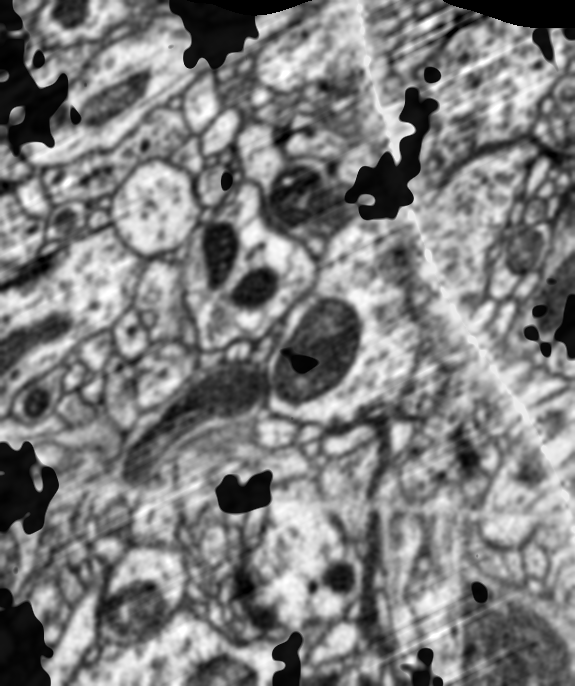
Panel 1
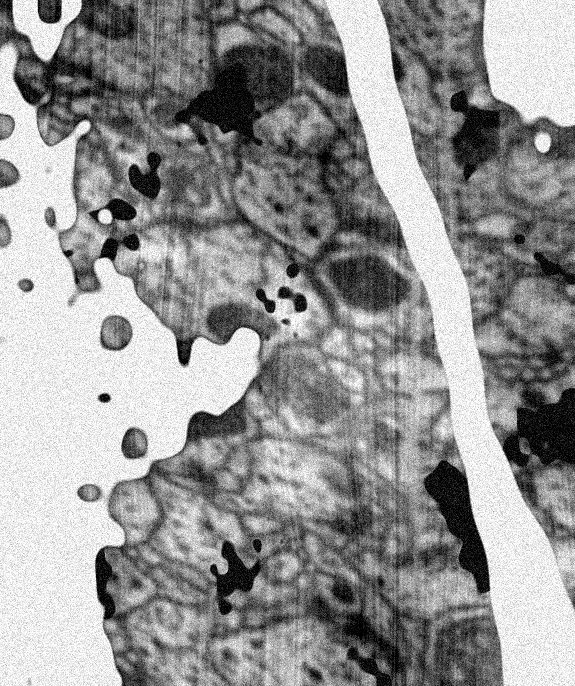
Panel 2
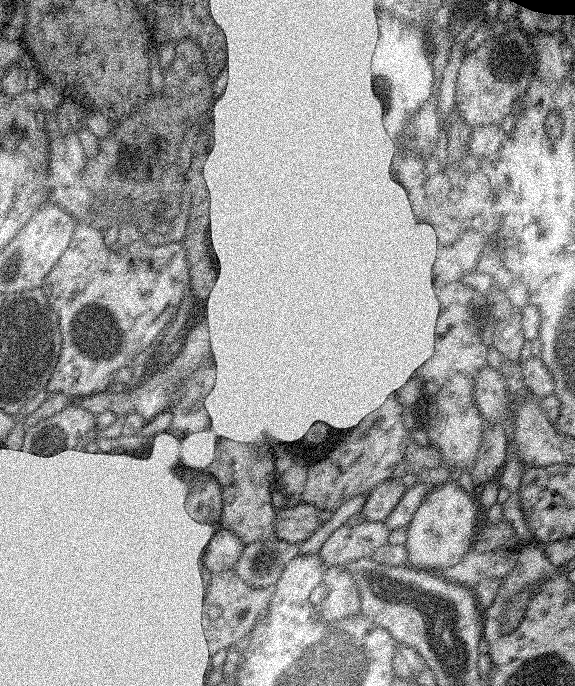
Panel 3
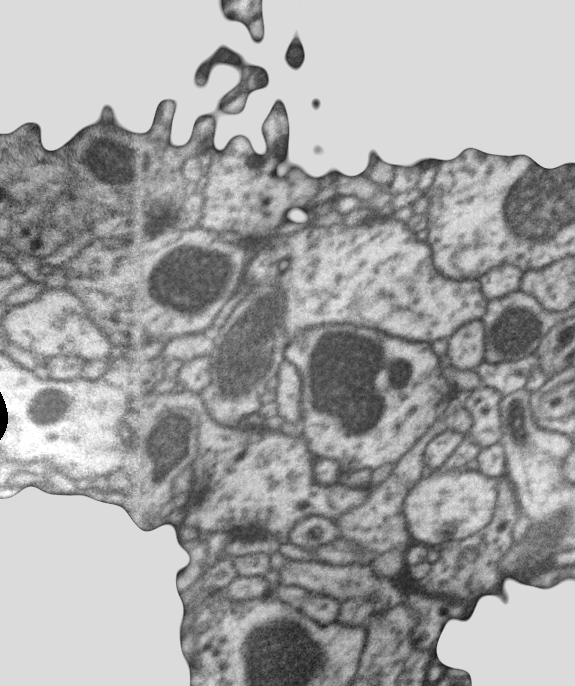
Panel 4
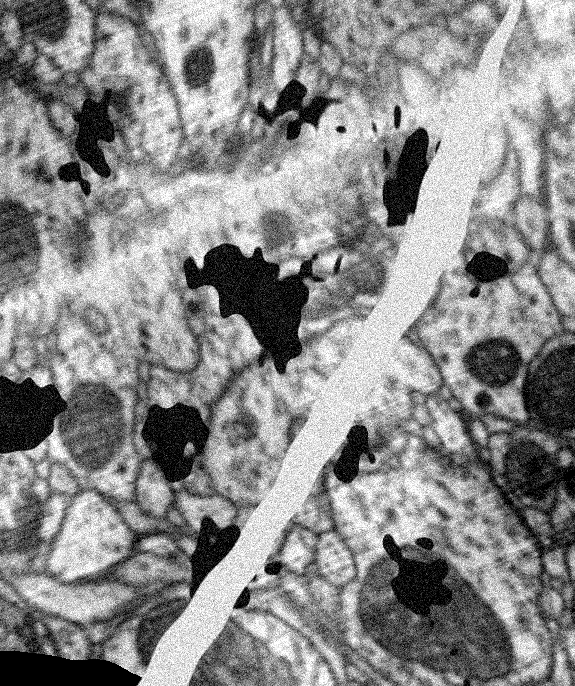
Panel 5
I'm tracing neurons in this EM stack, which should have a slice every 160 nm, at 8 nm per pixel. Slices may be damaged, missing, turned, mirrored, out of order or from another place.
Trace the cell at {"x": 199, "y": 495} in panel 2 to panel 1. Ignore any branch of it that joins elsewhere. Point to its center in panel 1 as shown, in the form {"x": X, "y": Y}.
{"x": 13, "y": 336}

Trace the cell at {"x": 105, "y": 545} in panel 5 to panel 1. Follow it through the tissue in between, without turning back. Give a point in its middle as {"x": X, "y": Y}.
{"x": 154, "y": 211}

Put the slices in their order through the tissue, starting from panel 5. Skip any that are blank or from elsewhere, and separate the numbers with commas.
5, 3, 4, 2, 1

